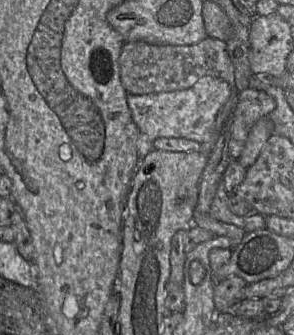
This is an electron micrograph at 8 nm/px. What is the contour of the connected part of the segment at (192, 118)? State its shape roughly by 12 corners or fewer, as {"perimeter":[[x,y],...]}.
{"perimeter":[[204,76],[184,90],[127,94],[136,170],[160,137],[210,139],[232,94]]}

